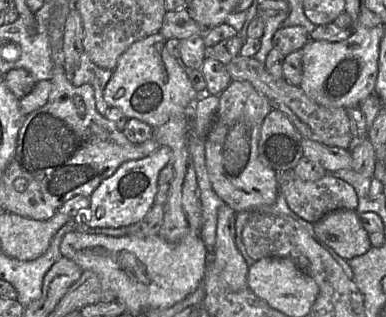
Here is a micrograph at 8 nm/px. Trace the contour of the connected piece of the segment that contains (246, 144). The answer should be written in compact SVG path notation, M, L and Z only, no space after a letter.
M234 79L219 94L219 106L204 141L206 167L213 190L235 212L267 208L274 204L279 193L276 172L265 166L258 157L260 129L272 108L268 98L247 80Z

